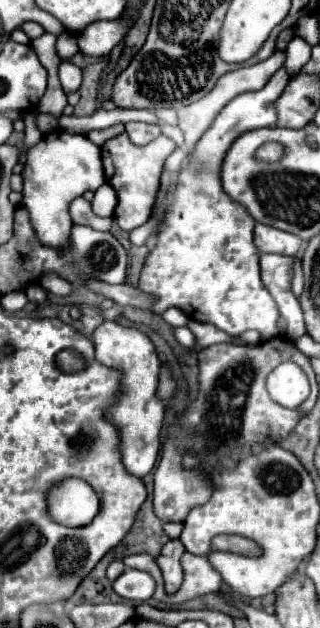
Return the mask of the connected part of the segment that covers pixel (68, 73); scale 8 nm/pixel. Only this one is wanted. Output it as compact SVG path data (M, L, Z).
M64 60L62 64L60 64L60 84L62 84L62 90L66 92L66 94L70 94L70 92L76 92L78 88L80 88L80 82L82 82L82 70L78 68L78 66L74 66L72 62L68 62L68 60Z

